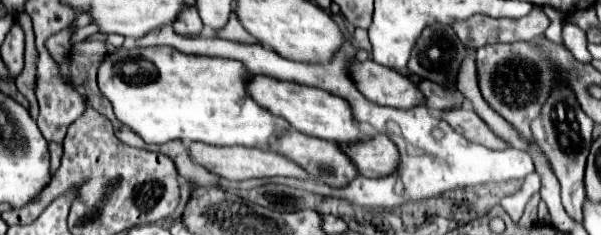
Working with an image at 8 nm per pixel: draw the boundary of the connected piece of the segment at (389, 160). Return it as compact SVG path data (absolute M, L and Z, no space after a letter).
M375 135L363 143L355 143L349 147L343 145L343 151L349 153L359 173L371 179L395 175L401 165L399 149L387 135Z

